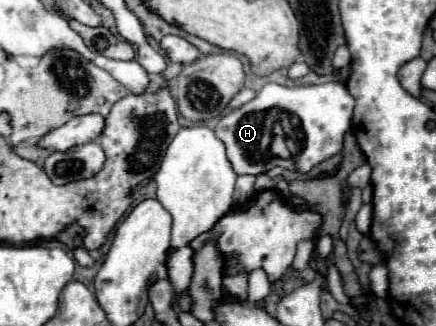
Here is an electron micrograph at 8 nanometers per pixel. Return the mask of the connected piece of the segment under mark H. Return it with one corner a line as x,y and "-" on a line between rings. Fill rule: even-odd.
330,81
322,85
294,85
294,87
266,83
252,101
244,103
242,107
234,109
230,115
220,119
220,123
216,125
216,137
226,145
228,159
236,175
262,175
274,167
310,173
322,161
342,153
344,135
346,131
352,129
352,109
354,109
354,99
348,93
346,85
340,81
-
272,109
296,115
304,129
304,149
290,159
280,159
270,155
268,139
272,139

